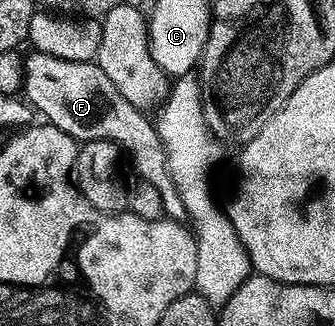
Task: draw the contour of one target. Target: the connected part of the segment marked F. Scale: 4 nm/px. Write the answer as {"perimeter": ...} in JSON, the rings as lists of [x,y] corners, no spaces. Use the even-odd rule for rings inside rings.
{"perimeter":[[[32,50],[30,54],[31,56],[23,59],[21,91],[26,102],[38,114],[40,111],[46,122],[61,129],[61,133],[69,133],[69,137],[80,144],[98,139],[116,143],[125,152],[126,158],[127,155],[131,158],[131,163],[139,174],[138,178],[153,185],[157,193],[161,193],[164,216],[176,221],[186,220],[187,209],[181,193],[171,180],[165,145],[161,145],[161,137],[154,122],[144,112],[129,105],[129,101],[125,101],[121,93],[117,93],[117,85],[113,85],[113,81],[105,77],[98,62],[65,61],[61,57],[36,50]]]}

